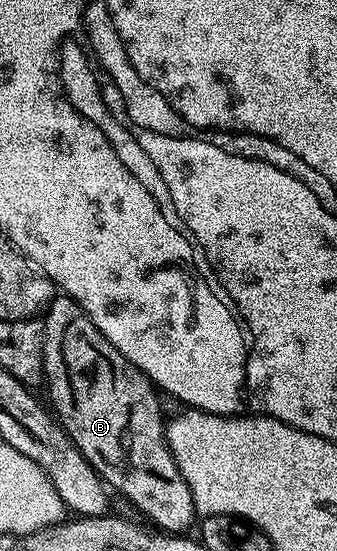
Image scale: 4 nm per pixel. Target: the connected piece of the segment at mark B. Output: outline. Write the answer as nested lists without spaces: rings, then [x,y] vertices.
[[[53,297],[43,317],[49,321],[47,354],[64,364],[72,392],[72,401],[60,401],[54,408],[69,439],[96,469],[105,486],[112,491],[117,489],[142,516],[153,521],[157,530],[180,535],[191,525],[193,528],[198,517],[196,504],[168,446],[166,420],[159,410],[160,393],[156,386],[94,327],[73,297]]]

